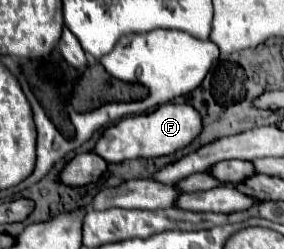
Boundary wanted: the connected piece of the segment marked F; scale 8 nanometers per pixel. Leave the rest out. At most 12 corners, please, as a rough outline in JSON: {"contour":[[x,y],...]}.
{"contour":[[162,104],[108,126],[106,162],[156,158],[200,134],[190,104]]}

